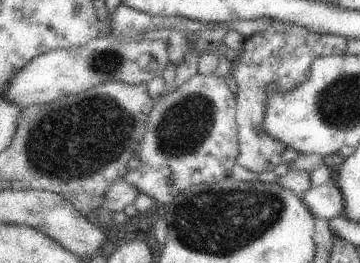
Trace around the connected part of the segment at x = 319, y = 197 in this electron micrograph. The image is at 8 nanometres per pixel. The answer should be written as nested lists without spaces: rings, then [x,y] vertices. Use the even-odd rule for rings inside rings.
[[[332,175],[331,178],[314,188],[305,191],[304,200],[306,207],[313,212],[314,219],[334,219],[344,213],[344,195],[337,186],[338,176]]]

